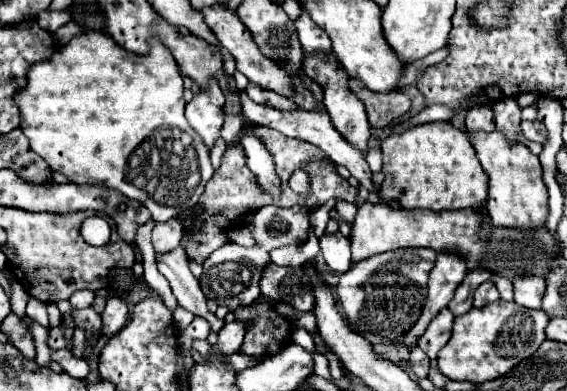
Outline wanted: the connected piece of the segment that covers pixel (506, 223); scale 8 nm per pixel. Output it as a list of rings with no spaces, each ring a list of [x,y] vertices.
[[[479,132],[469,134],[477,158],[489,176],[489,196],[487,196],[487,212],[493,226],[499,228],[517,228],[517,230],[539,230],[545,226],[549,216],[547,206],[547,186],[543,182],[543,172],[539,158],[523,144],[505,142],[503,134],[495,132]]]

